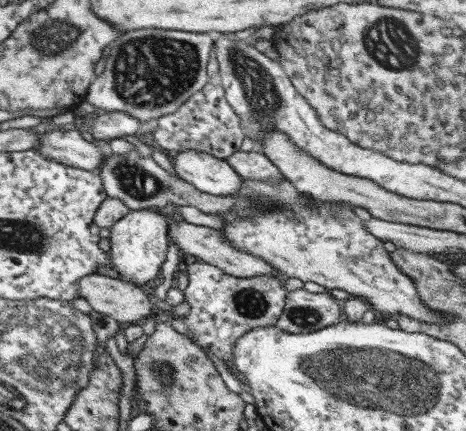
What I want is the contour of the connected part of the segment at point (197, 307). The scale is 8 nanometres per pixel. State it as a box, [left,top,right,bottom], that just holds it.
[170,260,287,383]

